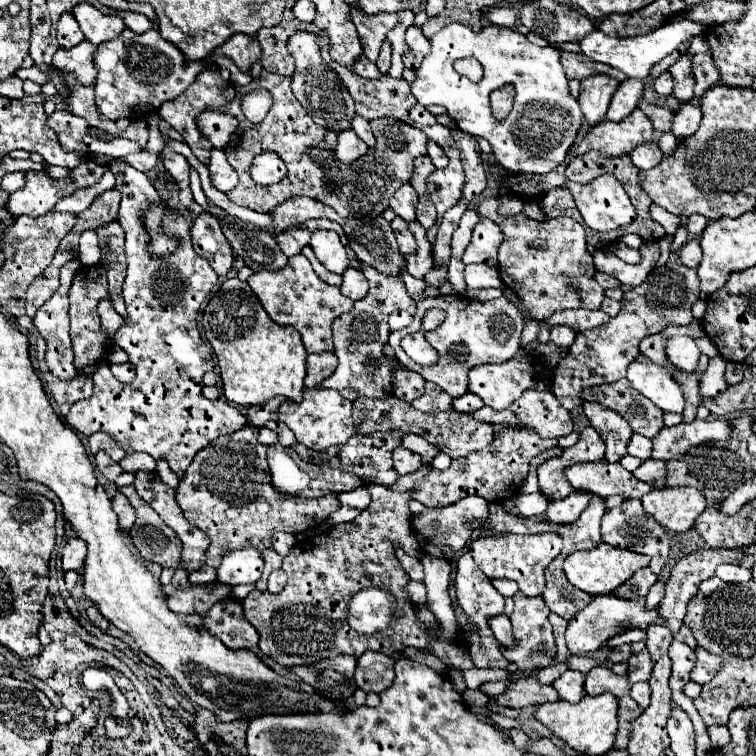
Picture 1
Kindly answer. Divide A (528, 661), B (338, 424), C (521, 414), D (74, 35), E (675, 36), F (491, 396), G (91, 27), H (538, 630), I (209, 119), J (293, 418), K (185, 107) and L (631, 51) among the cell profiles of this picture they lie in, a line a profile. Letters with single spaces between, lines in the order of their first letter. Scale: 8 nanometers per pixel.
A H
B J
C
D
E L
F
G
I
K

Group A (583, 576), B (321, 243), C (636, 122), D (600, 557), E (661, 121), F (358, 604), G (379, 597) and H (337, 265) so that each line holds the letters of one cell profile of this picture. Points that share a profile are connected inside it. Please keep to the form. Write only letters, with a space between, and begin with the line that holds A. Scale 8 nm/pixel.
A D
B H
C
E
F G

